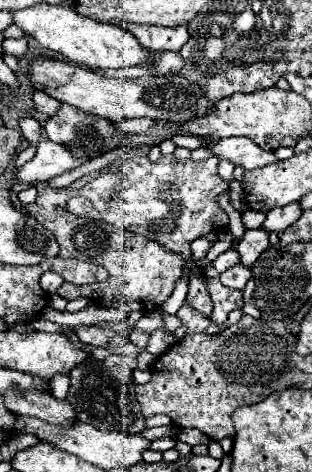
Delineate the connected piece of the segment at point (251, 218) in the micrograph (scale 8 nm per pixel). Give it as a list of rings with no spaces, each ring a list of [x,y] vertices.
[[[248,209],[242,213],[242,223],[246,229],[258,229],[264,223],[264,219],[266,219],[266,213],[262,213],[262,211]]]

